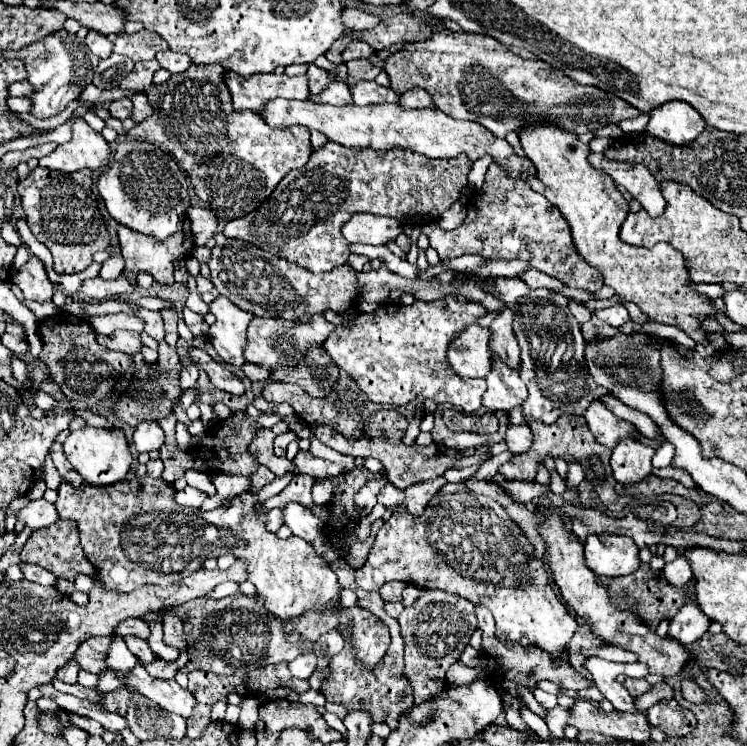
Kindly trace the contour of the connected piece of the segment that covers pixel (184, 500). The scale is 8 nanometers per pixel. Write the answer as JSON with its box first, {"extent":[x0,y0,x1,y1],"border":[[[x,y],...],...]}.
{"extent":[173,486,207,508],"border":[[[187,486],[185,490],[177,490],[177,492],[173,494],[173,500],[175,500],[177,504],[189,506],[189,508],[199,508],[205,498],[207,498],[207,496],[205,496],[201,490],[191,488],[191,486]]]}

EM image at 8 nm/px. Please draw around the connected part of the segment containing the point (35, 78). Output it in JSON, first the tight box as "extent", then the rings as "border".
{"extent":[15,28,99,118],"border":[[[63,28],[17,50],[15,58],[25,64],[27,82],[33,86],[33,94],[29,96],[33,108],[29,114],[37,118],[51,118],[63,112],[71,100],[77,100],[85,86],[91,84],[93,68],[99,64],[99,58],[85,44],[81,44],[75,34],[69,34]]]}

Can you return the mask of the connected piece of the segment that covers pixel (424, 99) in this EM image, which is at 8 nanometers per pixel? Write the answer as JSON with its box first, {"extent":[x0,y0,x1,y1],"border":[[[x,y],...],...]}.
{"extent":[399,88,433,110],"border":[[[415,88],[415,90],[401,94],[399,106],[405,108],[405,110],[409,110],[409,108],[433,108],[433,102],[431,102],[431,96],[425,90]]]}

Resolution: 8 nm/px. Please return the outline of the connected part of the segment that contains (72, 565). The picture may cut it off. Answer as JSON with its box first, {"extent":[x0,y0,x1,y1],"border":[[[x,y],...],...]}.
{"extent":[21,520,95,580],"border":[[[59,520],[51,526],[47,526],[47,528],[35,530],[21,550],[21,560],[31,562],[31,564],[39,564],[39,566],[51,570],[55,576],[61,576],[61,578],[67,578],[67,580],[75,580],[75,576],[79,572],[83,572],[83,574],[93,574],[95,572],[91,562],[87,562],[87,558],[83,554],[83,548],[79,544],[77,524],[71,522],[71,520]]]}

